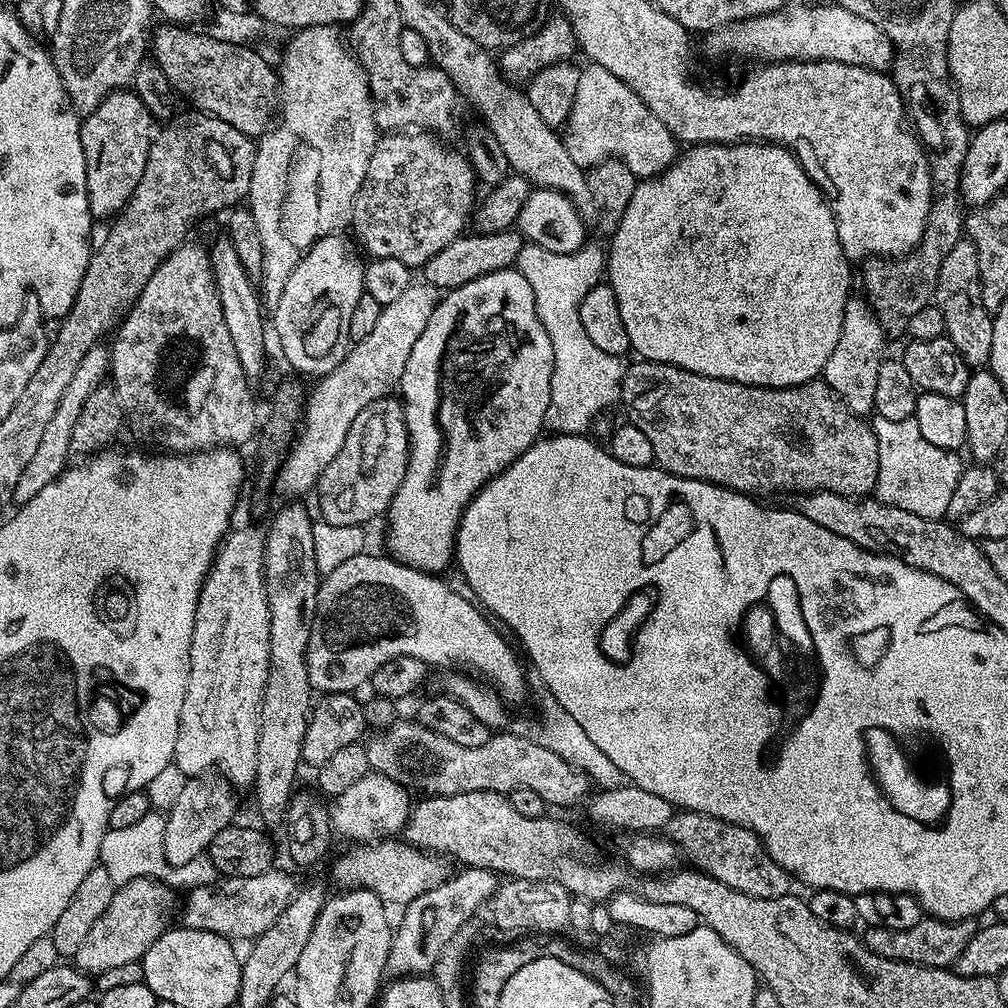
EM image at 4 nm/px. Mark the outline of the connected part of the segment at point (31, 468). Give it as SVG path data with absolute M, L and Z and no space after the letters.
M104 346L91 348L86 352L86 358L82 358L82 363L78 365L78 370L74 373L62 394L62 402L58 402L58 410L54 414L50 426L46 426L45 432L42 433L42 442L39 444L34 458L30 458L26 470L22 470L22 478L18 478L16 489L12 495L13 501L17 505L30 502L30 498L34 498L34 494L38 494L38 490L42 490L42 486L50 486L50 482L57 480L61 472L69 467L70 434L74 434L74 425L78 423L78 413L82 411L86 398L90 398L90 394L94 394L97 386L105 383L111 363L111 351Z

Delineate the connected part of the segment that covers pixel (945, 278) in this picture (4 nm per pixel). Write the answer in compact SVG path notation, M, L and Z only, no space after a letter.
M957 246L950 254L942 257L942 266L938 270L934 307L942 310L944 335L962 354L962 358L973 369L980 370L988 364L992 353L993 313L982 306L980 297L980 271L978 270L978 250L971 246Z

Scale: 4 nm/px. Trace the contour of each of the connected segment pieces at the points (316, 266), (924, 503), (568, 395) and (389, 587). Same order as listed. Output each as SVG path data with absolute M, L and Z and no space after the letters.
M337 234L319 240L304 255L302 262L294 266L294 274L290 274L290 279L286 281L286 290L282 290L282 298L278 298L274 309L276 336L280 339L280 348L284 351L289 366L304 376L319 378L330 374L330 370L334 370L334 366L338 366L338 362L342 362L342 358L346 358L350 350L350 314L358 303L358 298L364 295L365 261L360 260L361 253L357 245L346 237L347 235Z
M876 416L871 425L878 442L875 499L883 504L898 506L898 510L910 510L910 514L918 514L918 518L944 520L950 497L954 495L954 486L958 486L958 478L965 470L965 461L960 461L956 452L948 452L926 442L915 418L890 422L887 418Z
M592 242L585 243L583 248L570 254L556 254L554 250L542 250L542 246L525 243L521 247L514 265L516 271L530 282L530 290L534 290L534 306L538 310L538 318L542 326L546 326L546 334L550 334L550 346L554 346L554 374L550 378L550 406L546 406L544 427L552 434L584 434L589 430L592 419L599 412L604 412L612 403L621 399L620 384L624 381L625 361L614 354L602 354L594 342L586 335L580 317L582 298L595 284L601 283L606 276L606 252L603 247Z
M368 555L346 558L346 562L338 566L338 570L330 570L321 579L316 617L312 623L312 633L306 650L306 666L312 689L320 694L355 693L356 688L362 687L363 684L365 687L371 681L378 666L399 656L413 656L429 666L457 664L460 667L457 669L460 670L473 668L481 681L494 686L505 705L513 706L512 704L523 702L524 695L527 697L530 692L530 680L527 675L524 677L524 668L520 665L521 657L517 649L512 649L504 641L505 633L463 591L455 592L446 581L440 580L444 578L439 575L406 566L393 560L391 555Z

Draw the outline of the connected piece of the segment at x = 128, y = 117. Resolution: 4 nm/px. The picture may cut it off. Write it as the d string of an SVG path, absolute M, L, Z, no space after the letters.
M131 90L112 92L95 110L83 117L80 137L86 158L86 194L93 217L115 217L128 204L134 190L138 190L138 182L142 182L142 170L146 170L146 158L150 154L153 135L154 121L150 110L142 106L142 98L138 98Z

